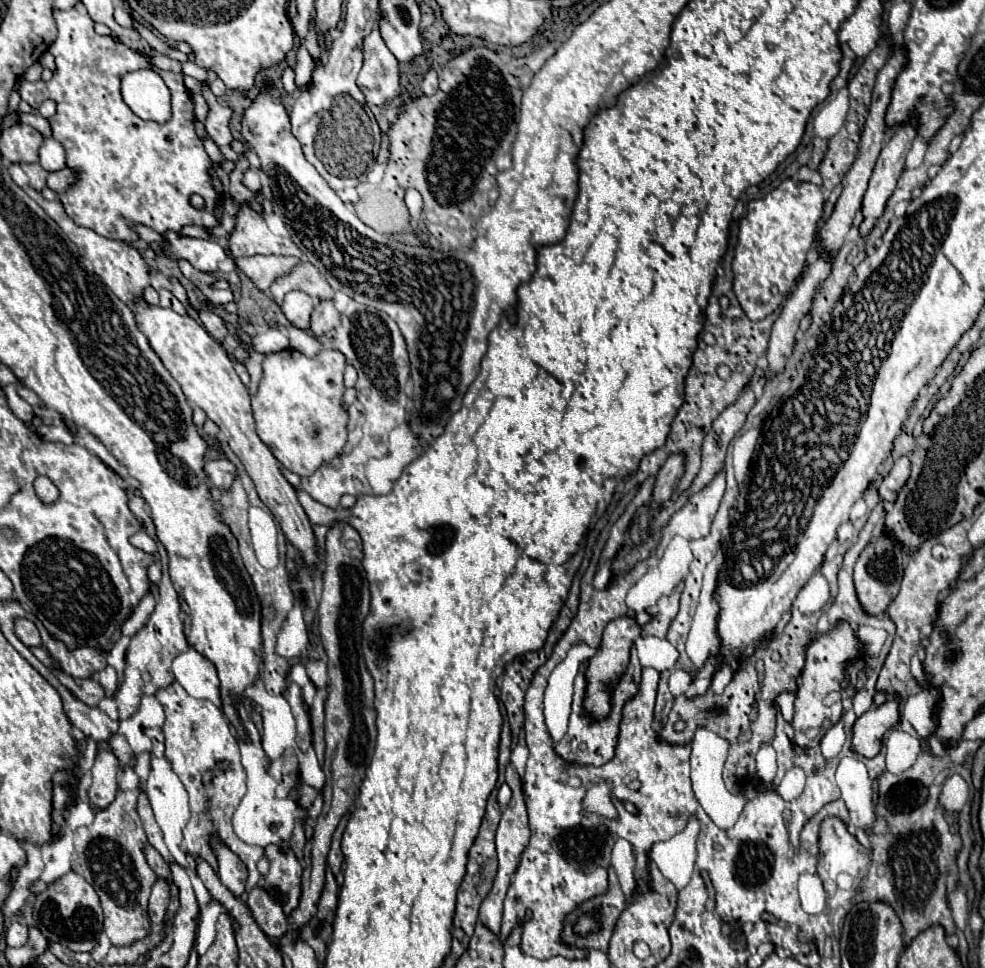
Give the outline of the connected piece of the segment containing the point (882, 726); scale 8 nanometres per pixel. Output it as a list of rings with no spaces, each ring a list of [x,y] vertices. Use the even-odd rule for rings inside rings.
[[[899,695],[887,703],[869,709],[853,727],[853,751],[863,757],[875,757],[881,751],[883,735],[899,725]]]

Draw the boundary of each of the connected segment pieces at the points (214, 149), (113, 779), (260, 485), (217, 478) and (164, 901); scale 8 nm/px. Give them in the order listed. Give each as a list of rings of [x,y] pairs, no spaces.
[[[202,139],[202,141],[204,143],[207,154],[214,164],[220,165],[225,161],[225,157],[219,150],[218,146],[211,139]]]
[[[99,747],[95,765],[91,769],[91,787],[89,797],[91,803],[97,807],[105,807],[105,803],[113,801],[113,795],[117,795],[117,767],[119,761],[115,753],[109,747]]]
[[[135,297],[135,321],[139,331],[147,337],[151,349],[163,361],[165,369],[173,375],[173,379],[181,385],[185,397],[199,405],[207,417],[219,425],[223,439],[231,447],[231,451],[245,463],[249,477],[255,481],[257,493],[261,501],[271,509],[275,519],[279,521],[285,537],[295,545],[297,551],[305,551],[309,559],[313,559],[315,551],[315,535],[313,525],[309,523],[303,507],[297,501],[295,489],[281,475],[277,459],[265,447],[255,431],[255,419],[251,413],[251,401],[245,385],[233,369],[233,363],[219,347],[219,343],[207,333],[207,329],[189,315],[179,315],[173,309],[165,309],[159,305],[149,305],[143,297]]]
[[[227,457],[209,459],[205,463],[205,471],[209,475],[209,481],[213,487],[229,487],[237,475],[235,465]]]
[[[157,879],[149,897],[149,919],[155,925],[161,925],[165,917],[165,909],[169,905],[169,883],[165,879]]]

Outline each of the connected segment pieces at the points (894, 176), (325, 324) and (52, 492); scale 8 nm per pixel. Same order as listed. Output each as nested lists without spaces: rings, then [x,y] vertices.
[[[911,123],[895,127],[893,135],[889,137],[889,143],[883,147],[877,165],[873,169],[873,175],[869,179],[869,189],[863,197],[863,223],[859,227],[861,235],[867,235],[875,221],[883,215],[887,199],[891,197],[899,175],[905,167],[905,157],[911,149],[913,139],[917,137],[917,131]]]
[[[331,299],[319,301],[311,315],[311,331],[315,335],[325,335],[335,327],[335,323],[339,325],[339,321],[341,321],[341,315],[339,315],[335,303]]]
[[[39,477],[35,481],[35,491],[41,497],[41,501],[45,501],[45,503],[53,503],[57,499],[57,495],[59,495],[57,487],[49,479],[45,479],[45,477]]]

